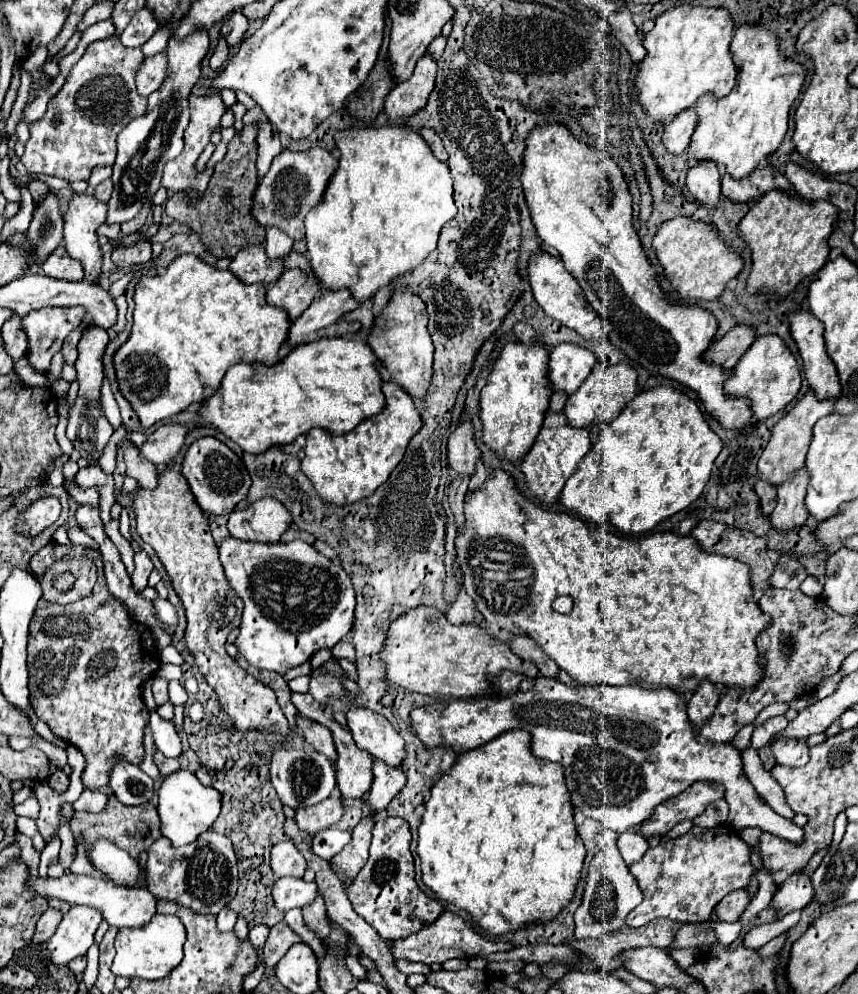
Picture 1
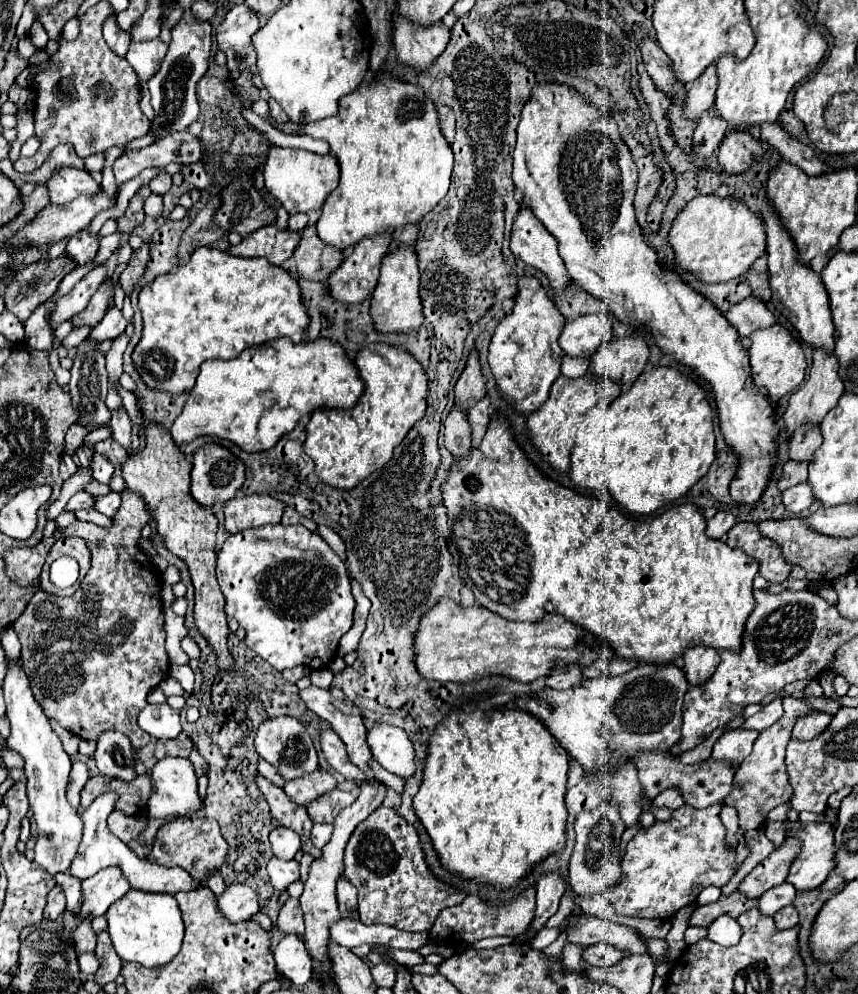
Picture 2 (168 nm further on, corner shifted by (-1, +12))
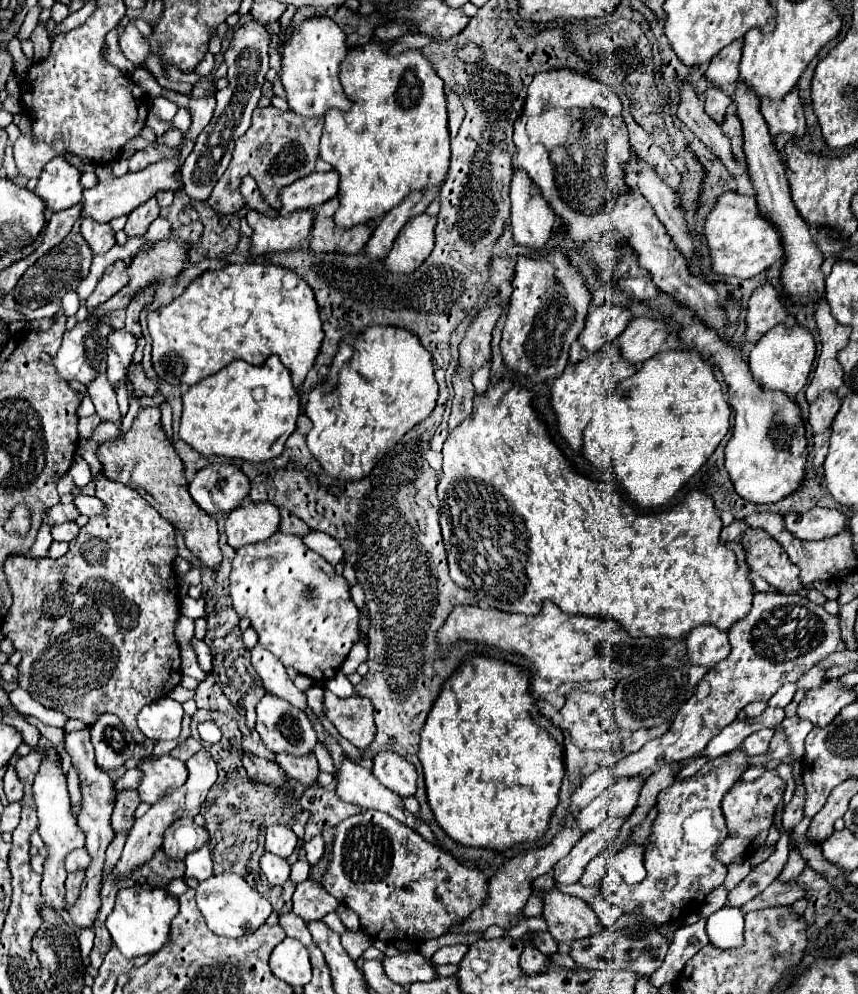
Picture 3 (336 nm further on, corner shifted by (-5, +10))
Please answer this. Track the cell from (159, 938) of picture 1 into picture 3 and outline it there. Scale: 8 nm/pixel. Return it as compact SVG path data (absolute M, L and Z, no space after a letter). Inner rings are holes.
M135 885L119 891L119 897L115 899L115 907L107 917L107 929L113 937L113 943L119 947L119 951L125 957L131 959L131 957L155 953L165 945L169 937L171 919L177 915L177 911L179 911L179 903L173 895L169 895L165 887Z

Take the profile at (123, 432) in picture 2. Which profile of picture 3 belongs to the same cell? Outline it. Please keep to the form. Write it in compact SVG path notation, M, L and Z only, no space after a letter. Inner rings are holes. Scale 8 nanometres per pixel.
M99 375L91 383L87 383L87 393L91 395L95 411L101 419L109 419L109 421L119 419L119 407L117 407L115 391L113 391L111 383L107 383L107 375Z

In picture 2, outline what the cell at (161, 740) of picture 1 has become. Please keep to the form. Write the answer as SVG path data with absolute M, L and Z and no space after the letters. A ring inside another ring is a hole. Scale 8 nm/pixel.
M147 705L139 713L139 727L147 731L153 739L175 739L181 733L179 711L163 705Z

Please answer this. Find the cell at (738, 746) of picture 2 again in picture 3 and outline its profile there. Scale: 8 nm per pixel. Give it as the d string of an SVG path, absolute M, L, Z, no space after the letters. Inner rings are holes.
M761 729L753 735L749 735L743 743L743 751L747 751L747 755L765 755L767 753L767 747L769 747L769 741L773 737L773 729Z

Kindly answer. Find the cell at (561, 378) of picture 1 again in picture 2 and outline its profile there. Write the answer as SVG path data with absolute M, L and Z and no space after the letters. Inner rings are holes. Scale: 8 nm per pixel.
M605 313L577 317L571 323L565 323L559 345L569 357L591 359L595 351L609 341L611 337L611 321Z

